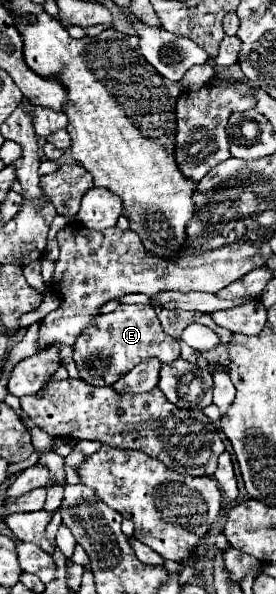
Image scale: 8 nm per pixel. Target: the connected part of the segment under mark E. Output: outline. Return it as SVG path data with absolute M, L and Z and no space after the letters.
M120 305L116 311L98 317L74 343L74 361L80 379L90 385L112 385L122 373L148 357L160 359L162 365L172 365L180 357L180 345L162 331L152 305Z

